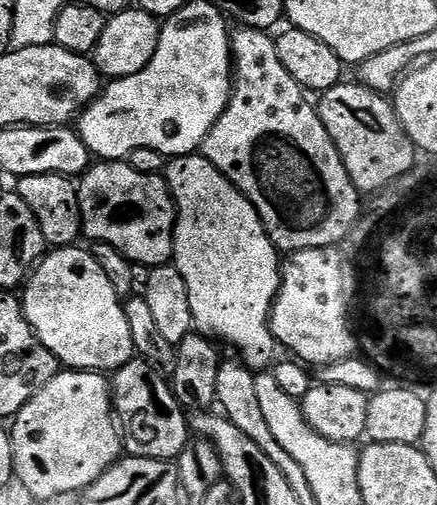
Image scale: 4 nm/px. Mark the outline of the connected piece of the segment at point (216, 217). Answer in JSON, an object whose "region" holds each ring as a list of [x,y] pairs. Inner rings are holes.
{"region":[[[200,153],[183,154],[168,163],[163,177],[169,183],[173,202],[177,206],[177,226],[173,229],[173,256],[177,271],[187,280],[187,296],[191,296],[193,325],[201,334],[226,342],[238,350],[240,361],[254,372],[270,369],[279,343],[269,327],[269,315],[281,287],[282,255],[267,236],[259,212]]]}

